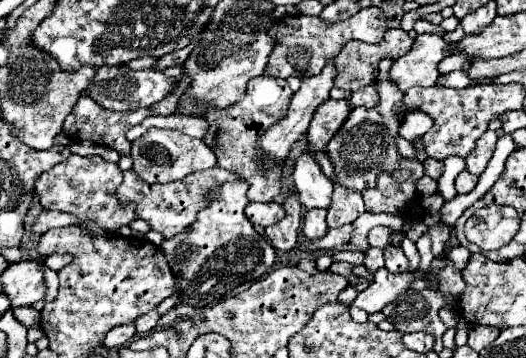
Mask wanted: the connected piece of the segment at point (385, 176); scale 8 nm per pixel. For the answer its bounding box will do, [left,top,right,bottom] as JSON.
[363,158,425,216]

